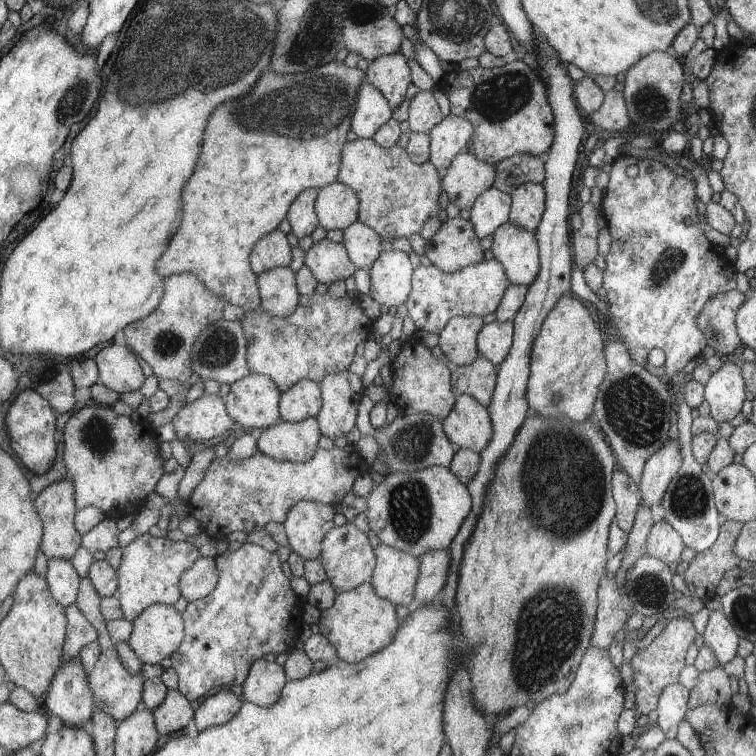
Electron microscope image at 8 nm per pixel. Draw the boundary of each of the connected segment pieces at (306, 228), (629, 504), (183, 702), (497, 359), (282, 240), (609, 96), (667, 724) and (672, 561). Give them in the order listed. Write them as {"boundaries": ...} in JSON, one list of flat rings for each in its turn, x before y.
{"boundaries":[[[315,188,300,193,294,204,291,205,290,212,287,213,291,231,299,239,310,236,314,232,314,228,318,226,315,210,316,196,319,194,318,189]],[[616,470,612,486,614,486,612,494,614,494,617,506,616,524,628,533,632,530,640,503,638,485,631,478,631,475,622,470]],[[168,689,166,698,155,708,156,726,160,734,172,734,188,726,192,720,192,706,178,689]],[[493,321,484,326,479,334,479,351,482,356,500,366,512,348,512,334,515,334,515,322]],[[278,229,264,237,251,253,251,268,257,275,268,270,288,267,290,264,290,244,288,238]],[[609,90,605,93,600,110,589,116,591,122,608,132,622,135,629,130,630,116,622,91]],[[674,683,668,685,660,694,657,706,658,725,664,732,666,739,676,739,680,722,684,720,685,714,689,709,688,700,690,690,682,684]],[[663,520,653,524,646,539,646,546,650,557,662,559,669,565,676,565,680,561,685,544,680,533]]]}

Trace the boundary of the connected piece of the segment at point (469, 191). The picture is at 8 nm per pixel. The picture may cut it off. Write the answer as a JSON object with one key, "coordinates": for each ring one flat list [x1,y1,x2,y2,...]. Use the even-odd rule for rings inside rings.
{"coordinates":[[467,149,455,157,454,164,444,172,443,187,446,201,460,208,471,209,485,190,491,189,498,176,498,167,482,162]]}

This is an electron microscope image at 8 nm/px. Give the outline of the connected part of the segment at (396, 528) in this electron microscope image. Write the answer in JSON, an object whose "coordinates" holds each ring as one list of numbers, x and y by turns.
{"coordinates":[[438,465,430,466,430,468,419,470,418,472,386,474,381,483,373,485,367,498,368,508,364,510,364,514,366,514,366,519,372,532,378,536,380,542,415,555,416,558,435,550,448,549,451,542,458,536,463,522,467,520,474,508,474,497,470,492,470,488,464,486,448,470,448,467]]}

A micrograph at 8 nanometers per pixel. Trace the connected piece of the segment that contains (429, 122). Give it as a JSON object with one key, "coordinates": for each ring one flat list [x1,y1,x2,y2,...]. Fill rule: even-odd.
{"coordinates":[[420,91,410,99,407,120,412,133,429,134,430,130,444,120,432,93,433,91]]}

